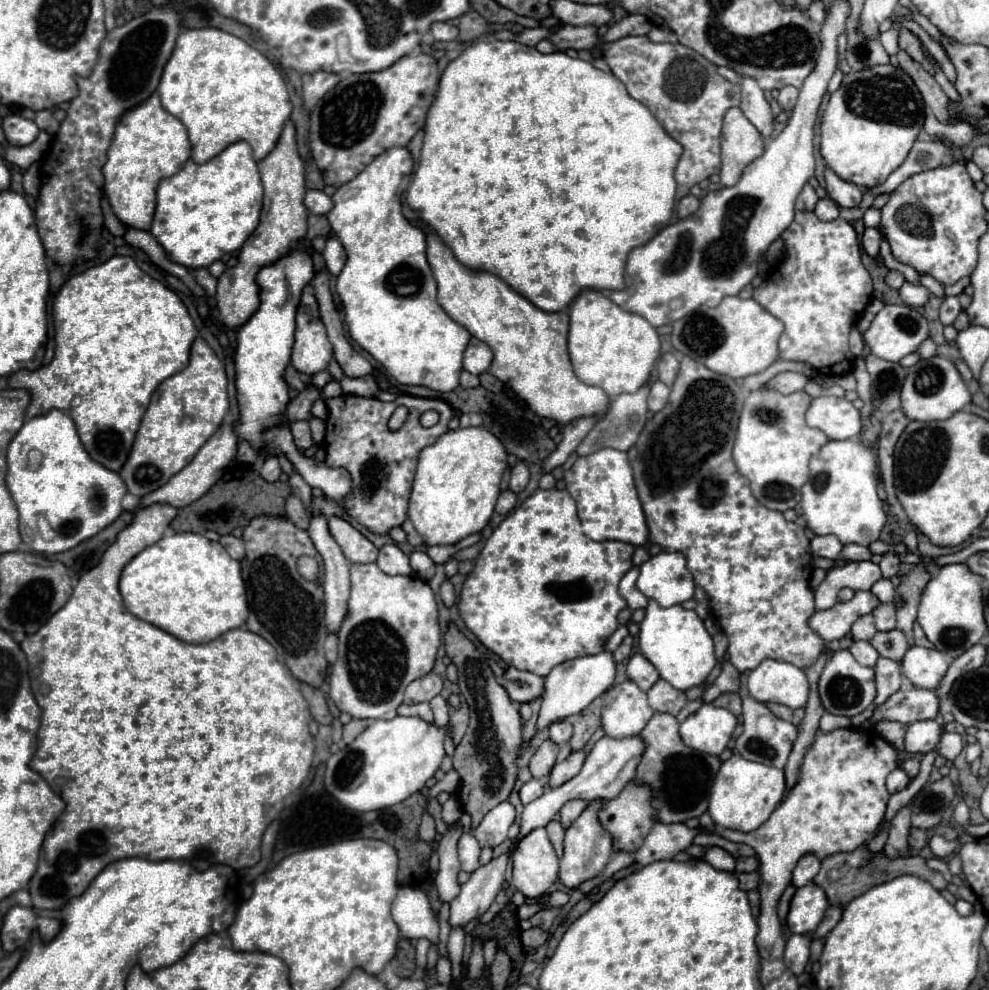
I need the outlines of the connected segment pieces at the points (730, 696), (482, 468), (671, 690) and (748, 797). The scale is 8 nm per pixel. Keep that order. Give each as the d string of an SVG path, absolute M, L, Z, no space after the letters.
M728 692L728 694L720 694L720 698L716 698L712 702L714 706L720 706L720 708L726 708L730 710L732 714L740 716L742 714L742 702L740 702L740 696L736 692Z
M484 428L448 430L434 444L422 448L408 504L408 516L422 540L428 546L456 544L480 532L494 512L506 466L502 442Z
M662 678L646 694L648 694L648 704L656 712L668 712L676 716L686 704L686 694L682 690L676 690L672 684L668 684Z
M732 754L732 758L722 762L716 774L708 812L716 826L732 828L740 832L752 832L770 818L774 808L780 804L784 792L786 792L786 784L782 770L764 766L760 762L744 760L740 754Z

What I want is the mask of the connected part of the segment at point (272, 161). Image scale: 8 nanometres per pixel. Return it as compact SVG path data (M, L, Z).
M286 122L282 136L276 148L258 162L258 170L264 184L264 206L260 214L260 224L252 232L252 236L244 242L242 252L238 256L238 264L226 270L218 278L216 302L220 310L220 320L230 330L240 330L240 326L258 310L260 306L260 286L256 282L256 274L264 268L294 252L306 236L306 218L308 210L304 208L304 160L296 150L296 130L292 122Z

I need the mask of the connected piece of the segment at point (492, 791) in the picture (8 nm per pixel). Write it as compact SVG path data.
M454 622L448 624L444 634L444 648L458 668L458 686L470 706L470 724L462 742L456 746L452 764L462 778L458 802L472 816L472 828L476 828L488 810L508 800L514 788L516 752L522 744L522 724L518 706L508 698L504 686L494 678L486 654L480 652L476 644L456 628Z

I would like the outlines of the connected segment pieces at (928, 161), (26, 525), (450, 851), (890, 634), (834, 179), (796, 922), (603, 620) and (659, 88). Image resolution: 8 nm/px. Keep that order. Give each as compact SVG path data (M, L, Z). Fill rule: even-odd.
M928 140L928 142L916 142L910 150L910 154L906 156L906 160L902 162L900 168L896 168L884 184L878 184L874 188L866 188L866 192L878 196L878 194L890 194L894 192L906 178L910 178L912 174L918 174L918 172L924 172L924 170L932 170L932 168L938 168L938 166L944 166L944 164L950 164L954 158L954 152L948 144L944 142L934 142L934 140Z
M50 410L48 414L26 420L8 444L6 458L6 488L20 512L20 543L24 540L30 553L56 554L70 550L112 524L122 512L124 480L118 472L100 466L88 456L72 418L62 410ZM38 516L56 532L52 540L40 536Z
M456 822L452 826L448 826L446 834L440 840L438 846L438 854L440 854L440 870L436 874L436 888L440 894L442 902L452 902L458 892L460 892L460 884L458 884L458 872L460 872L460 862L458 862L458 840L462 834L462 824Z
M898 628L888 630L888 632L876 632L876 636L872 638L870 644L880 652L880 656L896 660L896 662L902 662L906 650L910 648L904 632Z
M824 170L824 178L826 178L826 192L828 196L844 208L854 208L860 204L864 190L852 182L842 180L840 176L836 176L832 170Z
M814 882L802 886L796 890L792 902L790 902L790 912L786 918L786 926L792 934L808 934L814 932L820 920L824 918L824 912L828 908L828 898L820 886Z
M536 490L532 496L528 496L516 510L512 510L504 522L492 532L492 536L486 540L482 552L478 554L476 562L474 562L474 570L468 574L462 594L460 594L460 602L458 602L458 610L460 616L464 618L466 626L478 636L478 640L492 652L496 652L508 666L514 666L518 670L528 670L534 672L538 676L546 676L554 666L578 658L578 656L588 656L588 654L598 654L604 650L604 642L610 634L614 634L614 630L618 628L618 612L622 608L626 608L626 600L618 594L618 582L622 580L622 576L632 568L632 554L634 554L634 546L626 544L626 542L594 542L590 538L584 536L578 514L576 514L576 502L572 500L572 496L566 490Z
M560 26L556 32L548 36L548 40L558 48L558 50L596 50L600 44L602 58L614 72L618 80L624 82L628 88L628 94L642 102L654 118L660 122L660 126L676 140L682 144L684 154L676 166L676 182L678 182L678 194L676 198L680 200L682 196L688 194L688 190L694 184L700 184L702 180L710 178L712 174L720 172L720 128L722 128L722 118L728 108L740 104L740 86L728 82L716 72L716 66L708 62L704 56L696 54L692 48L682 46L682 44L656 44L650 42L648 36L626 36L616 42L602 42L598 36L596 26Z

